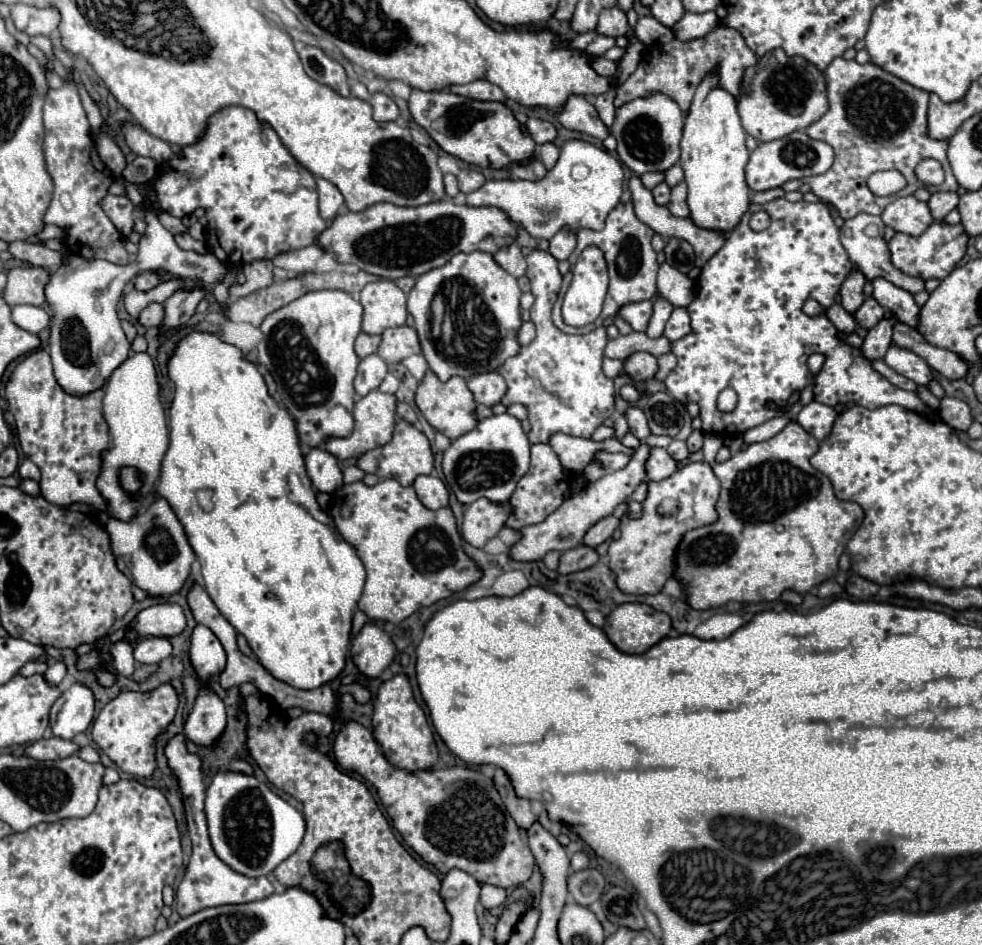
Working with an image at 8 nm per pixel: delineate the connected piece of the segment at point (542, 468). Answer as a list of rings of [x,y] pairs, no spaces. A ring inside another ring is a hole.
[[[532,444],[530,470],[518,482],[518,486],[516,486],[516,490],[514,490],[512,498],[510,498],[510,502],[514,506],[514,512],[510,514],[506,526],[510,526],[510,528],[524,528],[524,526],[538,524],[544,518],[548,518],[548,514],[552,514],[564,502],[564,492],[570,488],[572,478],[574,476],[562,468],[556,452],[548,444]]]

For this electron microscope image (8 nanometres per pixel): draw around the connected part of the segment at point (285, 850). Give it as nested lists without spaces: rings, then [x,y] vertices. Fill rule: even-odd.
[[[218,770],[208,788],[206,788],[206,802],[204,802],[204,812],[208,820],[208,832],[210,832],[210,842],[216,852],[216,856],[226,862],[232,870],[244,876],[266,876],[270,874],[282,860],[286,860],[290,854],[296,852],[304,838],[306,822],[302,814],[284,802],[280,796],[276,796],[264,782],[260,782],[254,776],[248,776],[244,772],[230,772],[230,770]]]

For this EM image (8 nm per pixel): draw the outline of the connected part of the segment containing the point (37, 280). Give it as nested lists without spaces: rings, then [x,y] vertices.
[[[18,266],[8,270],[8,282],[4,288],[4,300],[8,306],[18,304],[34,304],[42,306],[44,302],[44,286],[48,284],[48,270],[38,266]]]

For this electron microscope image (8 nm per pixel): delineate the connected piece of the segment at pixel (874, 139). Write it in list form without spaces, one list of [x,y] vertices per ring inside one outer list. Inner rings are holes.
[[[836,58],[824,70],[824,74],[826,74],[826,84],[828,84],[830,108],[820,120],[816,120],[814,124],[810,124],[806,128],[806,134],[810,138],[830,144],[836,154],[834,164],[828,172],[806,178],[812,192],[820,200],[832,202],[834,208],[838,210],[838,214],[844,220],[848,220],[860,212],[878,216],[892,200],[896,200],[898,196],[910,196],[918,188],[926,188],[928,192],[938,192],[938,190],[956,192],[958,190],[960,184],[956,182],[956,178],[950,170],[948,158],[946,158],[948,140],[934,140],[928,136],[928,120],[926,120],[928,92],[888,74],[886,70],[878,68],[872,62],[858,64],[856,60]],[[844,134],[860,138],[860,142],[854,144]],[[866,144],[870,144],[870,146],[866,146]],[[924,158],[936,158],[944,166],[944,172],[946,172],[944,184],[928,186],[916,178],[914,168]],[[880,170],[902,172],[904,178],[908,180],[908,186],[902,192],[892,194],[892,196],[872,194],[866,186],[866,180],[870,174],[880,172]]]

